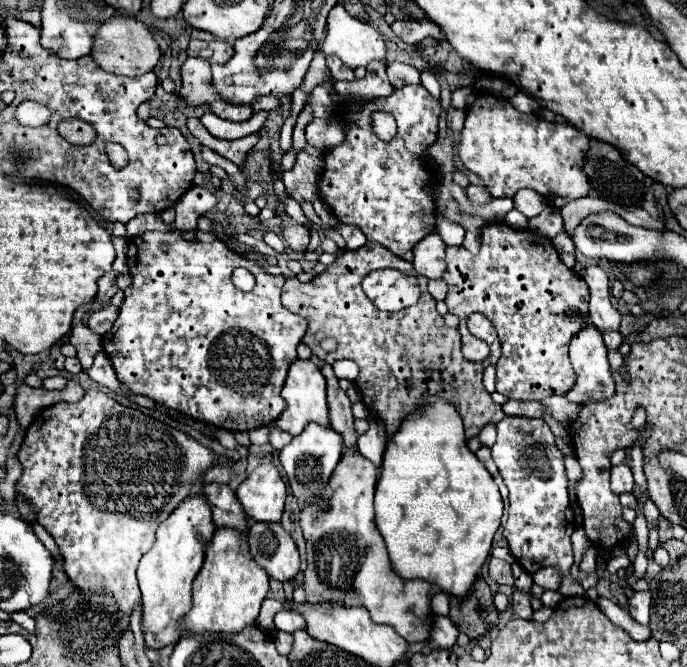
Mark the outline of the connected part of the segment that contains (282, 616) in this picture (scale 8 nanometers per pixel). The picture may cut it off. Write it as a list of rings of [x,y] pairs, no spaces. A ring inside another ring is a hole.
[[[281,610],[275,616],[275,626],[277,626],[277,630],[283,630],[283,632],[305,630],[305,620],[303,620],[303,616],[297,616],[297,612],[293,612],[293,610]]]

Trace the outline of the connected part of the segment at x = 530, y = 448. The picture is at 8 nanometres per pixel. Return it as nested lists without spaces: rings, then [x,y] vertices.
[[[505,416],[497,424],[497,442],[491,446],[491,456],[503,476],[503,482],[509,488],[509,518],[503,528],[503,536],[509,542],[509,548],[525,572],[533,574],[539,568],[555,566],[563,574],[563,580],[573,566],[571,534],[573,534],[573,510],[567,498],[567,476],[563,454],[555,444],[555,436],[549,430],[547,422],[541,418],[523,418],[523,416]]]

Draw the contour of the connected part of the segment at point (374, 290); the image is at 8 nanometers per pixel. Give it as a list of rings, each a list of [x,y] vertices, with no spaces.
[[[394,268],[369,273],[363,279],[362,288],[379,310],[403,310],[419,300],[417,279]]]

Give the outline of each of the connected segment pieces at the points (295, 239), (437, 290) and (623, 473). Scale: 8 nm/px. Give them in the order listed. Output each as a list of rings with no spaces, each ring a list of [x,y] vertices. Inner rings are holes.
[[[295,224],[295,226],[285,226],[283,228],[283,238],[287,242],[287,246],[291,250],[299,250],[305,252],[309,246],[309,228],[303,224]]]
[[[429,280],[429,292],[435,300],[443,300],[447,294],[447,284],[443,280]]]
[[[617,464],[611,468],[611,488],[615,494],[629,492],[629,472],[631,468],[627,464]]]

